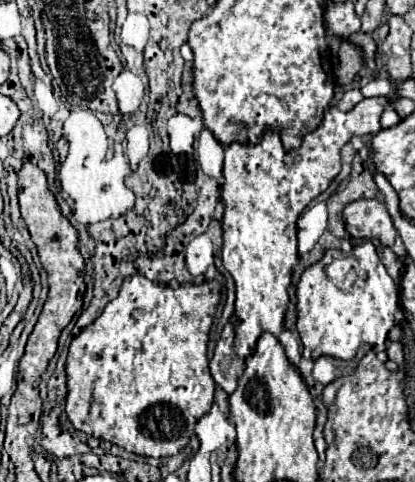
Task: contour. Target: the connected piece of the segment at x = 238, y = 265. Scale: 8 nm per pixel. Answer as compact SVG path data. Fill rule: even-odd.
M376 96L376 98L362 98L352 110L342 112L336 106L330 106L324 112L322 124L306 134L302 146L298 150L284 152L280 144L280 136L276 132L266 132L262 136L260 144L230 144L224 154L224 178L226 184L222 186L222 200L226 202L226 212L222 218L222 230L224 230L224 246L222 246L222 262L224 268L232 274L236 282L236 316L240 318L236 326L236 340L234 350L240 358L248 358L254 352L254 346L262 332L270 332L278 336L284 328L284 314L290 302L288 288L292 284L292 268L298 262L298 250L296 250L296 220L302 214L302 210L318 196L322 194L330 182L340 172L340 148L352 138L352 136L364 136L364 134L376 134L380 126L380 116L384 108L390 104L390 96Z

